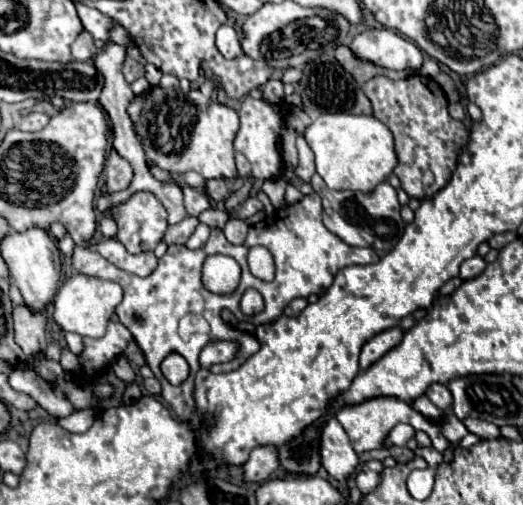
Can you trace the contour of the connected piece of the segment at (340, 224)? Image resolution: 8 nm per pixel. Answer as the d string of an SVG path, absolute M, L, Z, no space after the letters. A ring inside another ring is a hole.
M315 174L311 178L311 186L323 198L323 224L331 232L335 232L341 240L345 240L349 246L373 246L379 252L381 250L389 252L397 244L397 238L403 232L405 222L399 214L401 204L397 200L397 190L389 182L381 182L373 192L365 194L365 192L353 192L353 190L329 190L323 184L321 176ZM363 230L373 234L373 238L375 238L373 244L367 244L365 238L359 234Z

